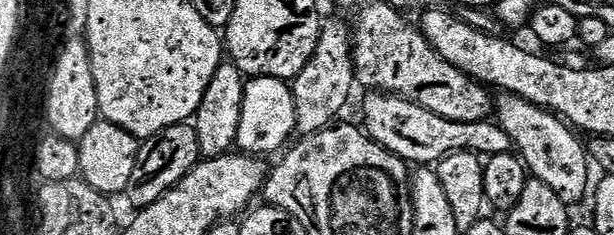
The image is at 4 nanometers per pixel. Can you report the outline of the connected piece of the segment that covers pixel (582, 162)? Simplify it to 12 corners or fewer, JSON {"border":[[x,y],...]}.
{"border":[[498,96],[499,126],[564,201],[589,181],[585,143],[560,116]]}

